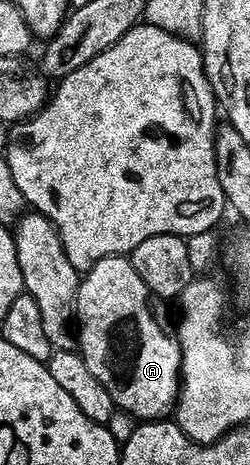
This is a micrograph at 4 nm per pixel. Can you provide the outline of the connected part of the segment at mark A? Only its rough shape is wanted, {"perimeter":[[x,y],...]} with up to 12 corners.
{"perimeter":[[128,257],[77,284],[75,346],[114,407],[161,420],[181,346]]}

